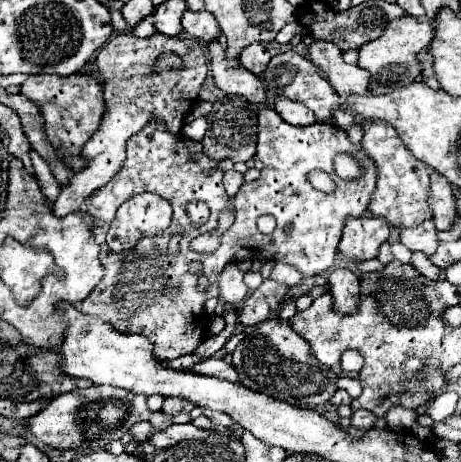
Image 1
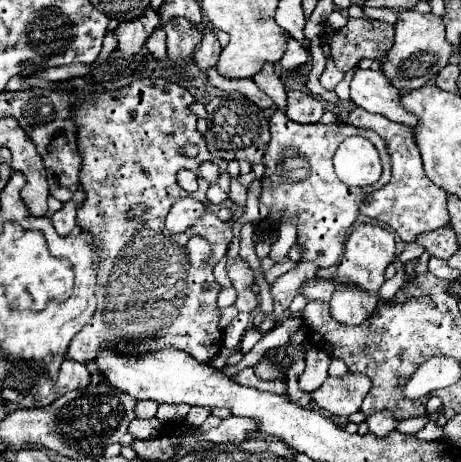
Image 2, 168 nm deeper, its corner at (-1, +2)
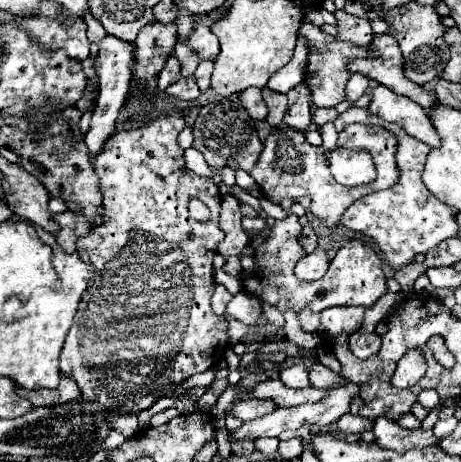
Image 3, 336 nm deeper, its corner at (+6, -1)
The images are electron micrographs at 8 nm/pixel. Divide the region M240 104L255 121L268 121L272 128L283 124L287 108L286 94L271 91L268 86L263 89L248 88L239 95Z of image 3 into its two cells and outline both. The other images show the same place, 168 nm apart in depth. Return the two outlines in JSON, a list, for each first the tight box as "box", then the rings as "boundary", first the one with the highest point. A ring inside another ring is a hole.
[{"box":[261,86,287,129],"boundary":[[[268,86],[263,87],[261,93],[265,105],[267,105],[268,108],[268,115],[265,120],[268,121],[268,125],[274,129],[280,127],[280,124],[283,124],[287,108],[286,94],[271,91]]]},{"box":[239,88,268,121],"boundary":[[[248,88],[239,95],[240,104],[244,106],[248,115],[255,121],[264,121],[268,115],[268,108],[263,100],[261,89]]]}]

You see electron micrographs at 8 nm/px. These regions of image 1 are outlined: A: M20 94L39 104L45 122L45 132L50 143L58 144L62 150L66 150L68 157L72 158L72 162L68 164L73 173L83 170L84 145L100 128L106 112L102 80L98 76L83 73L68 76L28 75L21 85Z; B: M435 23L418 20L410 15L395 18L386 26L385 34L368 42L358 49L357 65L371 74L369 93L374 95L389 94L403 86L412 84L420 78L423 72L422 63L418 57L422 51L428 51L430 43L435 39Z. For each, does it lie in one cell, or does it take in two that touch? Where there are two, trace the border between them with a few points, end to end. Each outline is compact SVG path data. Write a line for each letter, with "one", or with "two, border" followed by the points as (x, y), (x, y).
A: one
B: one

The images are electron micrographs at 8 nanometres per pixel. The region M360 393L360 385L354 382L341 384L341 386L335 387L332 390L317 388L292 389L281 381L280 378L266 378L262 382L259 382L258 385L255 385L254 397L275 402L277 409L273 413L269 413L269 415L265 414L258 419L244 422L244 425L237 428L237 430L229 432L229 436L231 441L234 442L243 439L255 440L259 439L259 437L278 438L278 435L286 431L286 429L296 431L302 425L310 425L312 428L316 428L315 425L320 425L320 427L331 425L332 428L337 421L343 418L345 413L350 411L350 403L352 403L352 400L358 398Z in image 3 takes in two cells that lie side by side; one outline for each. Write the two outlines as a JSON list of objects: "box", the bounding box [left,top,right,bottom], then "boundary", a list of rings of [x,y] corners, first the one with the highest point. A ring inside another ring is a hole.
[{"box":[254,378,328,408],"boundary":[[[266,378],[254,387],[254,397],[271,400],[276,403],[277,408],[290,408],[303,403],[320,401],[327,393],[328,389],[292,389],[280,378]]]},{"box":[229,382,361,441],"boundary":[[[347,382],[346,384],[341,384],[339,387],[335,387],[332,390],[328,390],[326,396],[324,396],[320,401],[303,403],[302,405],[297,405],[290,408],[277,408],[273,413],[269,415],[260,416],[258,419],[252,421],[244,422],[244,425],[237,428],[233,432],[229,432],[231,441],[237,440],[248,440],[248,439],[259,439],[275,437],[278,438],[278,435],[286,429],[296,429],[302,427],[302,425],[310,425],[312,428],[316,428],[315,425],[320,425],[320,427],[326,427],[326,425],[331,425],[331,428],[334,427],[335,423],[341,418],[345,413],[350,411],[350,403],[352,400],[359,397],[361,393],[360,385],[354,382]]]}]

